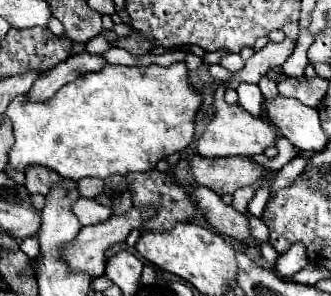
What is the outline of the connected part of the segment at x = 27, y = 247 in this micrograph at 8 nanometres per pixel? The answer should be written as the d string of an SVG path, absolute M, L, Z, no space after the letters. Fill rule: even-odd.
M37 236L28 237L20 242L20 249L30 258L35 259L40 252L40 245Z

